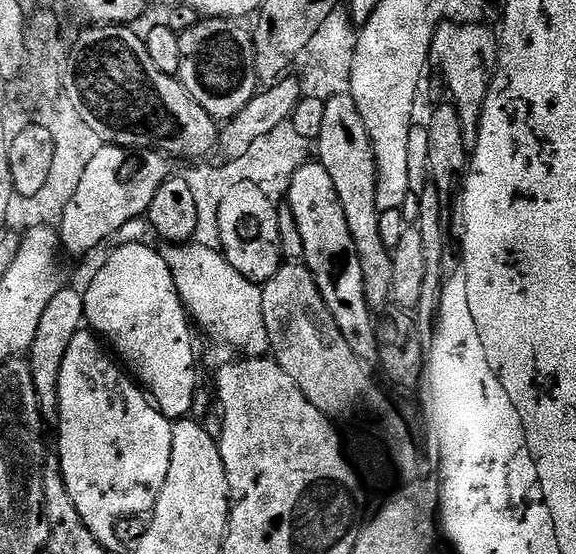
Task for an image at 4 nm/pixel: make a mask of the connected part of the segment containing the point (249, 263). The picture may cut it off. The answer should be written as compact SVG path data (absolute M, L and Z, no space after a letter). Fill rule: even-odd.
M249 182L236 185L226 193L219 208L219 228L222 239L221 251L227 264L240 270L244 278L255 282L271 280L276 270L282 267L284 257L280 246L280 222L275 201L260 190L260 186Z

